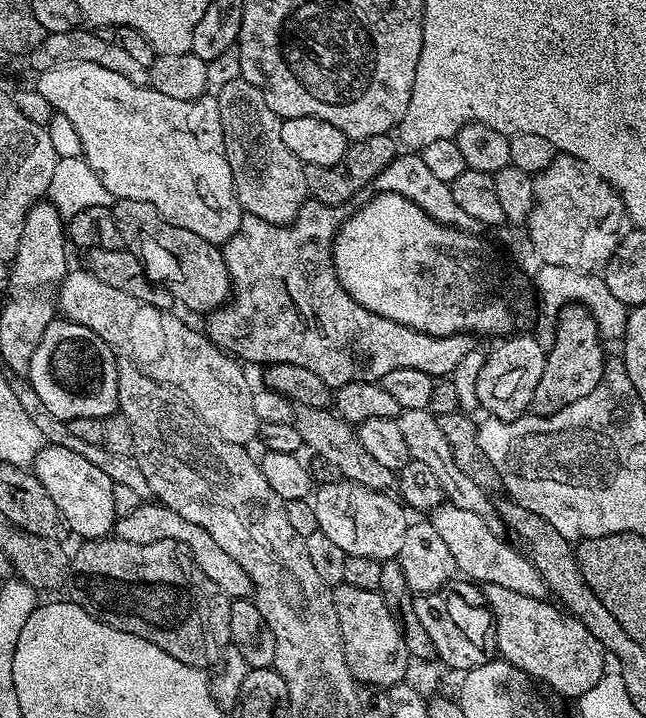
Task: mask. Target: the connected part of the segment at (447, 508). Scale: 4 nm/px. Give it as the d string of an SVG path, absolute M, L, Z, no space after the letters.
M445 502L431 513L430 522L434 530L438 530L438 534L446 541L446 547L450 550L450 555L456 563L457 573L461 577L480 586L486 584L506 586L506 590L514 590L514 594L526 594L530 598L539 600L549 595L542 574L538 574L538 570L527 555L515 543L507 544L488 525L489 521L479 516L477 512L462 510L458 506Z

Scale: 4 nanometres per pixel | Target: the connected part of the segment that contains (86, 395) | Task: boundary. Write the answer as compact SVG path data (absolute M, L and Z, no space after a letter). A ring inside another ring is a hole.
M71 322L53 323L48 335L41 338L34 358L30 358L26 380L49 414L65 422L74 418L103 418L120 407L117 353L98 334L85 332L82 326ZM72 336L84 338L88 352L80 352L84 344L72 340Z

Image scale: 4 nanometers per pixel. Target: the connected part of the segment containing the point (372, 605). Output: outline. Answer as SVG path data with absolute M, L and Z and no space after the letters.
M340 583L332 588L334 610L338 614L338 630L342 634L342 650L346 666L357 685L369 684L372 690L387 690L401 683L408 672L410 657L402 630L390 614L379 592L358 590L358 586Z

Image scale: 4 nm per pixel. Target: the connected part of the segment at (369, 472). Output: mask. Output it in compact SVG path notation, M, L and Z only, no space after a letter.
M299 406L296 408L294 423L298 434L302 434L304 448L310 450L312 456L321 456L326 458L326 462L338 466L343 479L352 480L375 492L383 492L395 485L397 473L393 469L382 466L382 462L374 462L374 458L370 458L370 454L362 450L362 442L357 438L353 425L341 420L335 411L314 406Z

